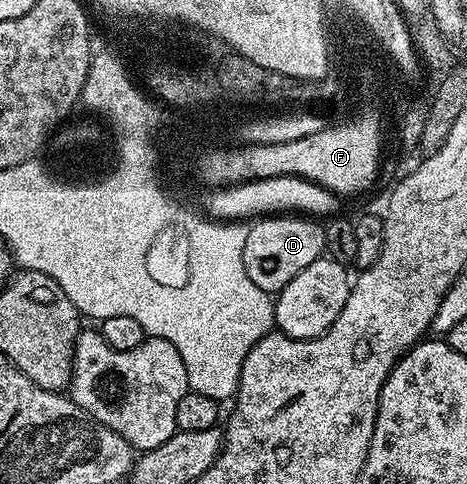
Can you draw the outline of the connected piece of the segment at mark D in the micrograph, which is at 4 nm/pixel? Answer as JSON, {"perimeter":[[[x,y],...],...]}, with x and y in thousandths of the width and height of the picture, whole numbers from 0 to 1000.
{"perimeter":[[[565,444],[533,471],[522,512],[527,568],[578,610],[597,605],[638,560],[664,552],[694,521],[694,465],[657,444]]]}

